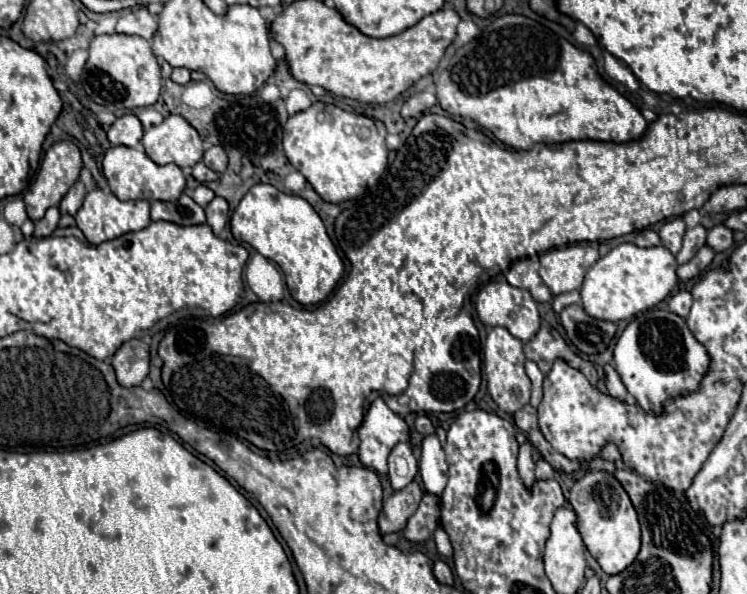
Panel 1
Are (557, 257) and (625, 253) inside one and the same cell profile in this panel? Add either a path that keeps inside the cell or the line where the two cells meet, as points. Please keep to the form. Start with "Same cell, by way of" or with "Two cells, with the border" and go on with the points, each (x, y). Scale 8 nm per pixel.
Two cells, with the border (579, 290), (582, 287), (586, 272), (590, 269), (590, 266), (593, 266), (601, 257)

